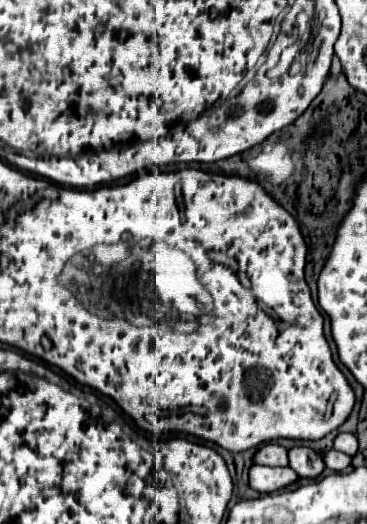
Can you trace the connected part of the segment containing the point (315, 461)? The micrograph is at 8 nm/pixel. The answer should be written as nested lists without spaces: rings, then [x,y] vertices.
[[[292,447],[288,451],[288,461],[290,461],[290,467],[300,477],[314,479],[314,477],[318,477],[324,471],[322,457],[314,449],[310,449],[310,447]]]

